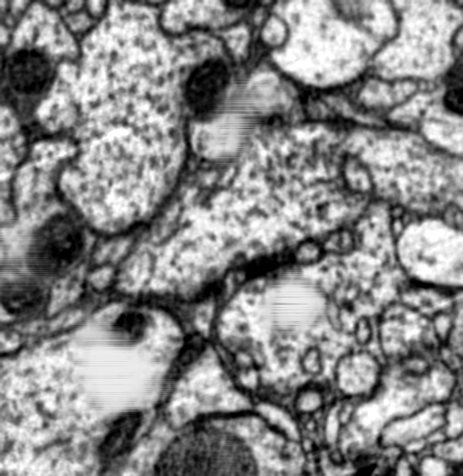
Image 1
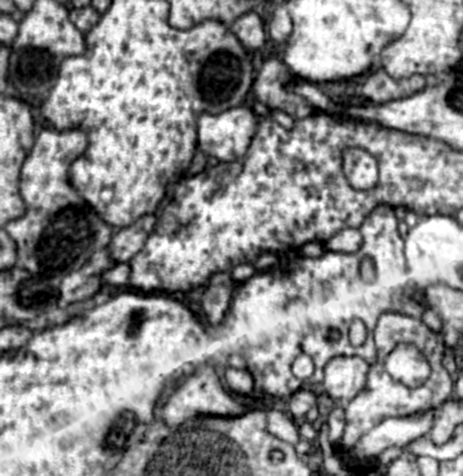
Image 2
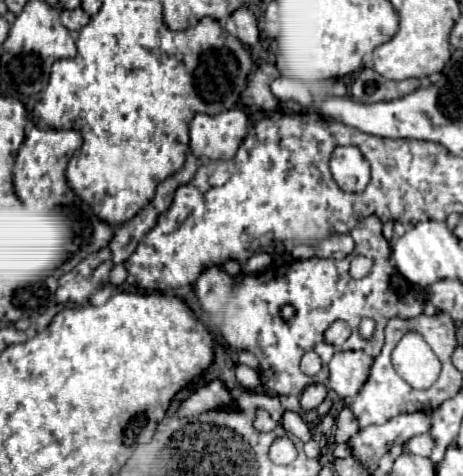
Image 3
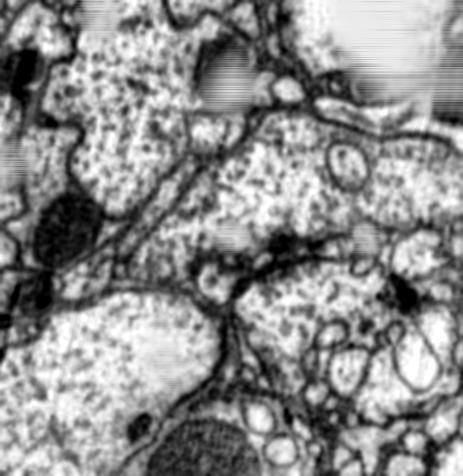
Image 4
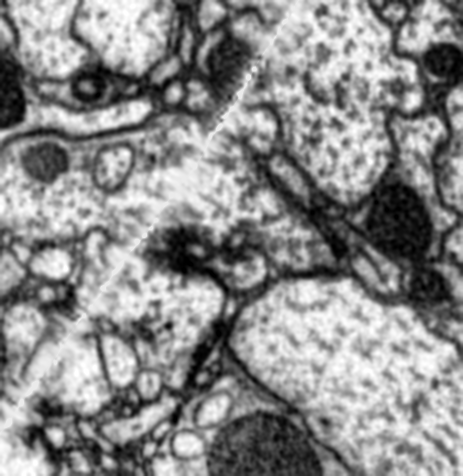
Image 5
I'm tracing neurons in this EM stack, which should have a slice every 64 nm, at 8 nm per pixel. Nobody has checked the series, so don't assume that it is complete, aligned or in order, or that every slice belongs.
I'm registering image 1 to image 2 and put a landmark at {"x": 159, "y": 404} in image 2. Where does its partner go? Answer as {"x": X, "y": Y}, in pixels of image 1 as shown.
{"x": 167, "y": 402}

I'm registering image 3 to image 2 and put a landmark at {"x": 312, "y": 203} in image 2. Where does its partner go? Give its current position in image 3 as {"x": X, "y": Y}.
{"x": 304, "y": 206}

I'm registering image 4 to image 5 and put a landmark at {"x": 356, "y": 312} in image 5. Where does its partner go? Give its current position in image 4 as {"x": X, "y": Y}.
{"x": 110, "y": 317}

